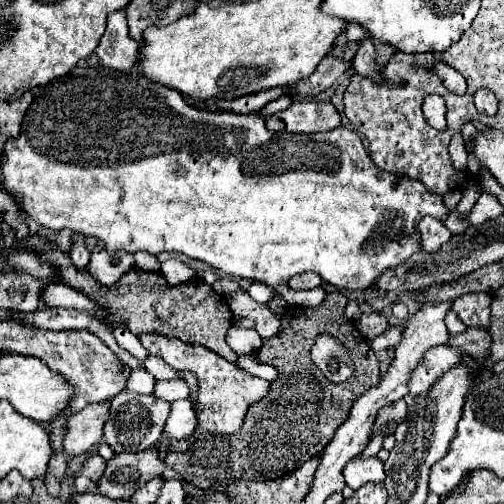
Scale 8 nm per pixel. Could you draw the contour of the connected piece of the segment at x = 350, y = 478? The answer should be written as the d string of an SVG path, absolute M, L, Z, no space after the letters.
M353 458L343 468L345 484L353 490L359 490L367 482L383 482L383 462L373 458Z

